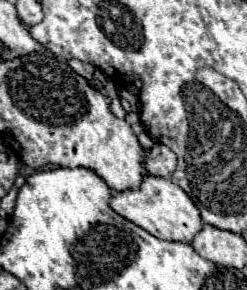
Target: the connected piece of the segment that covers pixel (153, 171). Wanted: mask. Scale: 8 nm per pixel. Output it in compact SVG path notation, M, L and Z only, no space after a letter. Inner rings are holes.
M156 143L146 155L146 171L150 175L158 175L168 179L176 169L176 155L162 143Z

